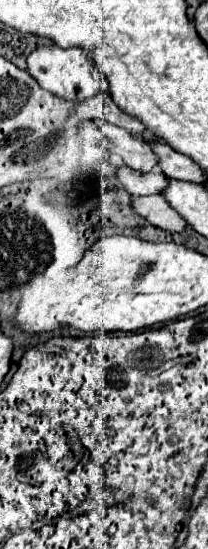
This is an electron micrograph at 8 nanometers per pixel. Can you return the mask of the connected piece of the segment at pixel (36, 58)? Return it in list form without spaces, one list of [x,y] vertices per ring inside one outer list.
[[[58,45],[40,47],[40,49],[32,51],[32,55],[28,57],[28,71],[42,89],[46,89],[62,99],[68,99],[68,101],[90,99],[108,87],[104,75],[92,63],[88,51],[78,49],[78,47],[70,47],[70,49],[62,49]]]

